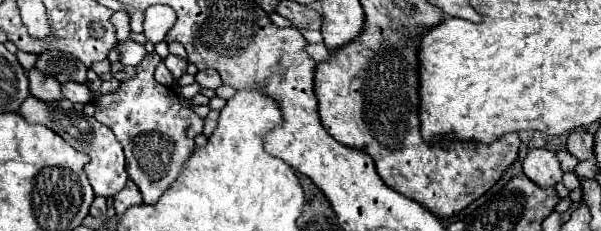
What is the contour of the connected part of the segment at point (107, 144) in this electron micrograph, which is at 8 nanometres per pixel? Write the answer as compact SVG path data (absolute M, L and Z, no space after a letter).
M27 96L27 100L21 104L21 108L17 110L17 114L21 114L27 122L41 122L43 126L51 128L53 132L57 132L61 138L65 138L67 144L71 144L75 150L81 150L83 154L87 154L91 160L85 166L85 172L89 176L89 182L95 190L97 196L115 196L127 182L127 172L125 172L125 156L123 156L123 148L117 142L117 138L113 136L113 132L103 126L101 122L97 122L93 116L83 114L81 110L77 110L69 100L61 98L53 104L37 100L35 96Z

